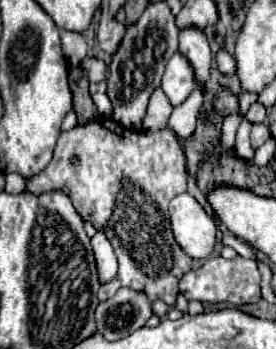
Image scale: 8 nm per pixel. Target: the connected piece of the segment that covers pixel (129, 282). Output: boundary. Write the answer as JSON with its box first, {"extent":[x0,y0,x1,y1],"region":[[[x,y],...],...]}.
{"extent":[25,117,191,305],"region":[[[103,117],[63,131],[49,167],[39,175],[29,177],[25,185],[27,193],[47,193],[53,189],[65,189],[83,221],[91,221],[97,231],[103,231],[115,249],[115,255],[119,259],[119,271],[113,281],[101,285],[99,301],[107,301],[109,297],[113,297],[119,287],[131,287],[135,291],[143,291],[151,301],[163,299],[167,305],[175,303],[179,293],[177,283],[181,275],[191,269],[191,257],[173,239],[169,223],[169,201],[175,195],[187,191],[185,155],[177,139],[169,131],[135,133],[117,125],[113,119]]]}

